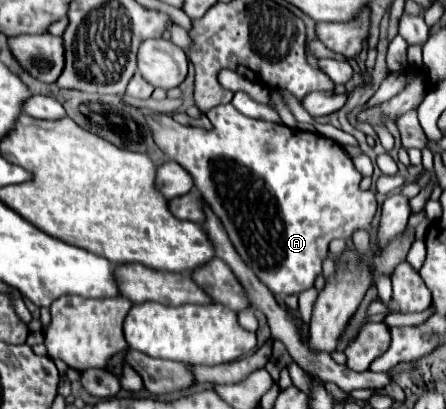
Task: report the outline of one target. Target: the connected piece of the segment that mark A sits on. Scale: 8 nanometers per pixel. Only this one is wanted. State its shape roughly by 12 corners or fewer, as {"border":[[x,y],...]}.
{"border":[[158,112],[278,296],[312,288],[330,240],[372,230],[374,192],[338,142],[248,118],[210,132]]}

